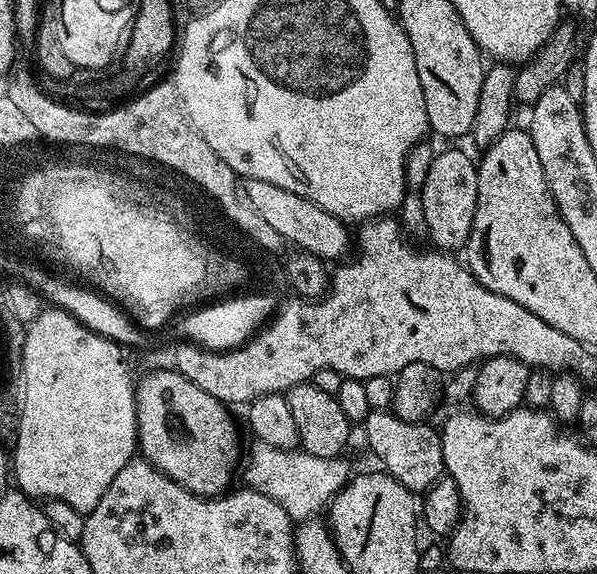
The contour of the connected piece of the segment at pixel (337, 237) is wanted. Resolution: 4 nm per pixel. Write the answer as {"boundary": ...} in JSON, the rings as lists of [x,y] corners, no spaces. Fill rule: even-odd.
{"boundary":[[[245,179],[242,187],[251,211],[253,213],[256,211],[260,215],[257,217],[263,223],[274,226],[276,233],[293,249],[314,254],[319,260],[325,262],[336,259],[336,261],[339,261],[349,255],[354,244],[350,232],[348,236],[349,225],[334,214],[322,210],[322,206],[318,206],[314,202],[286,190],[283,184]]]}

